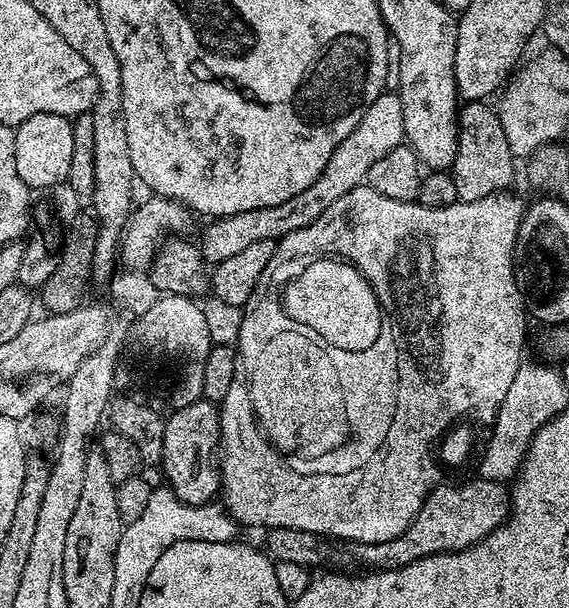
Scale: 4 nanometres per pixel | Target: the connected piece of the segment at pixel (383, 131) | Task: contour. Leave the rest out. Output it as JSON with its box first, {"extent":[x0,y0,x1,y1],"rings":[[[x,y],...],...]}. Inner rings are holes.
{"extent":[199,93,405,265],"rings":[[[383,93],[363,113],[363,121],[355,125],[346,139],[338,145],[335,153],[331,153],[331,161],[319,173],[315,185],[303,189],[303,193],[295,193],[291,201],[283,201],[283,205],[271,205],[267,209],[251,209],[247,213],[235,213],[234,215],[222,215],[214,218],[213,223],[199,238],[201,257],[206,264],[216,265],[227,261],[227,257],[235,257],[247,245],[255,245],[255,241],[274,241],[284,235],[295,233],[295,229],[303,229],[323,213],[339,197],[351,193],[351,189],[362,186],[368,180],[371,173],[371,165],[380,161],[391,149],[402,146],[405,143],[405,130],[403,129],[403,105],[401,96],[396,93]]]}

